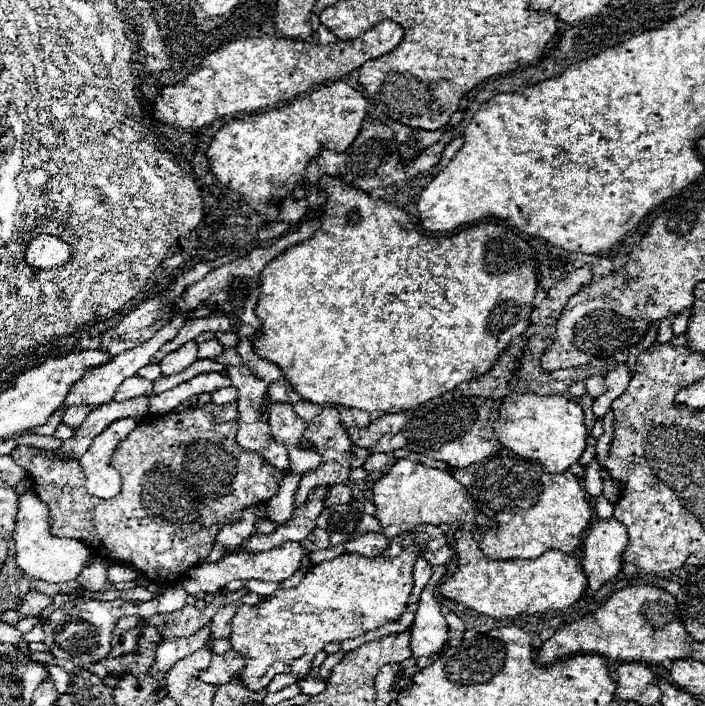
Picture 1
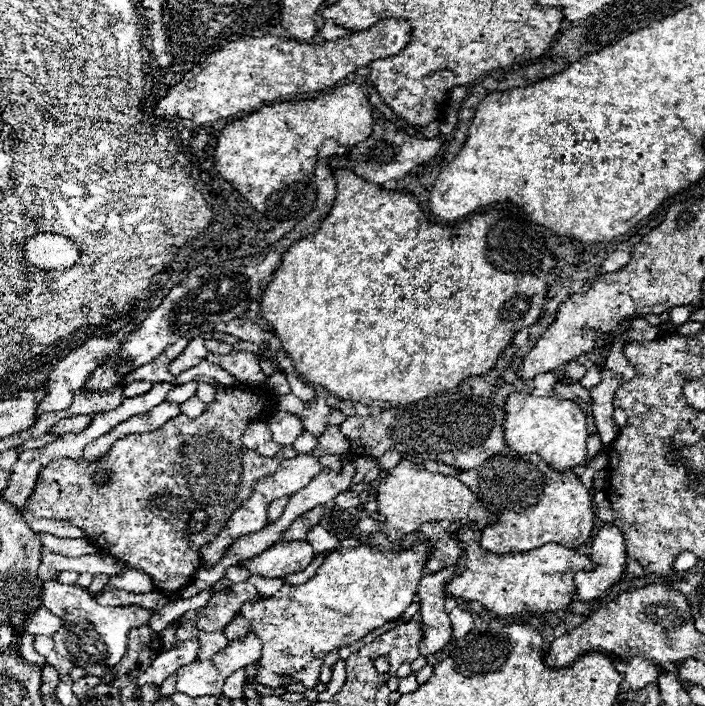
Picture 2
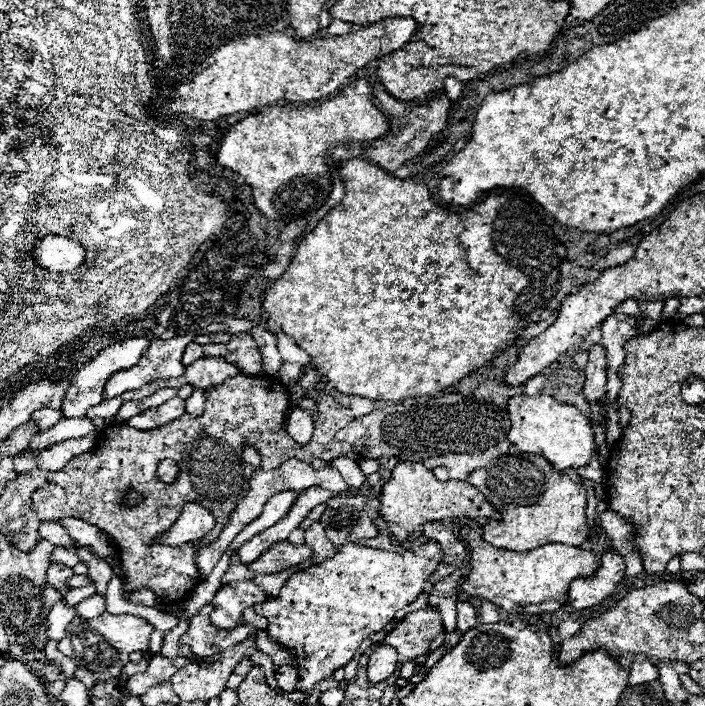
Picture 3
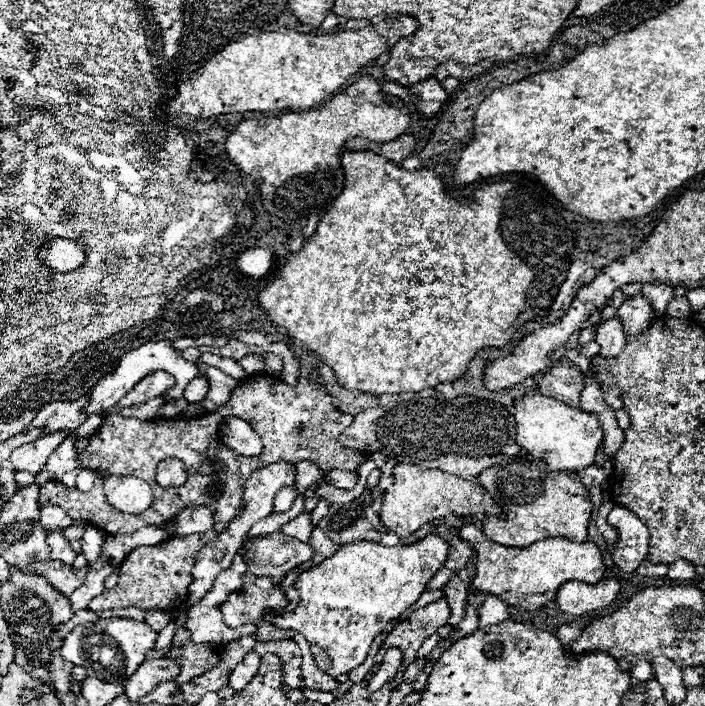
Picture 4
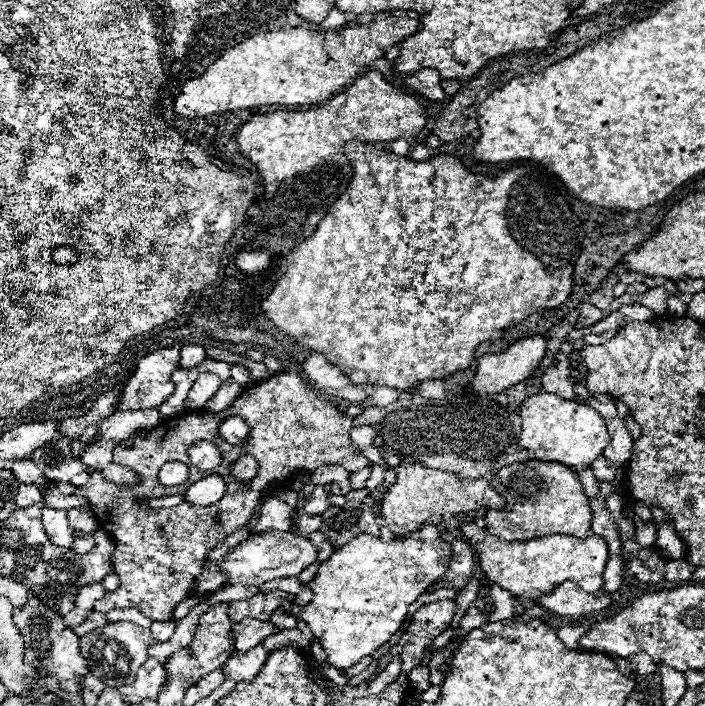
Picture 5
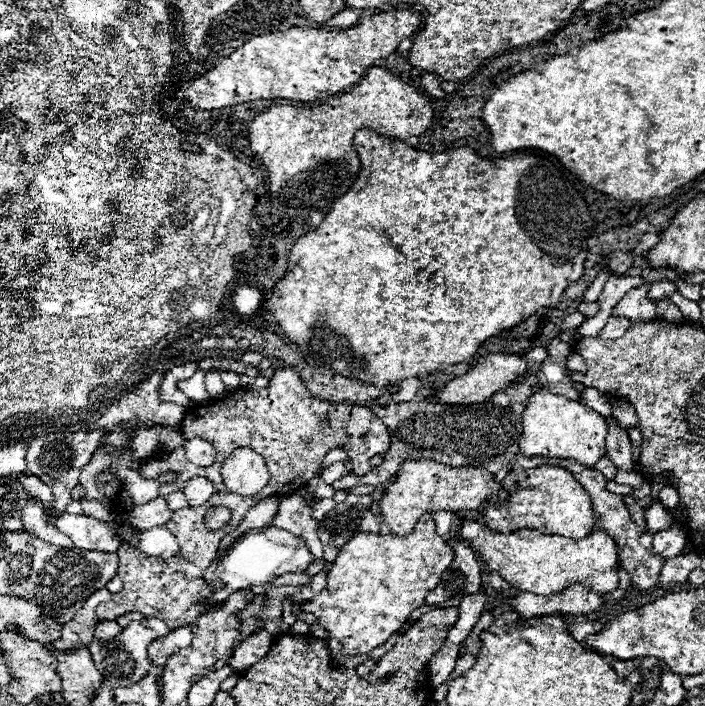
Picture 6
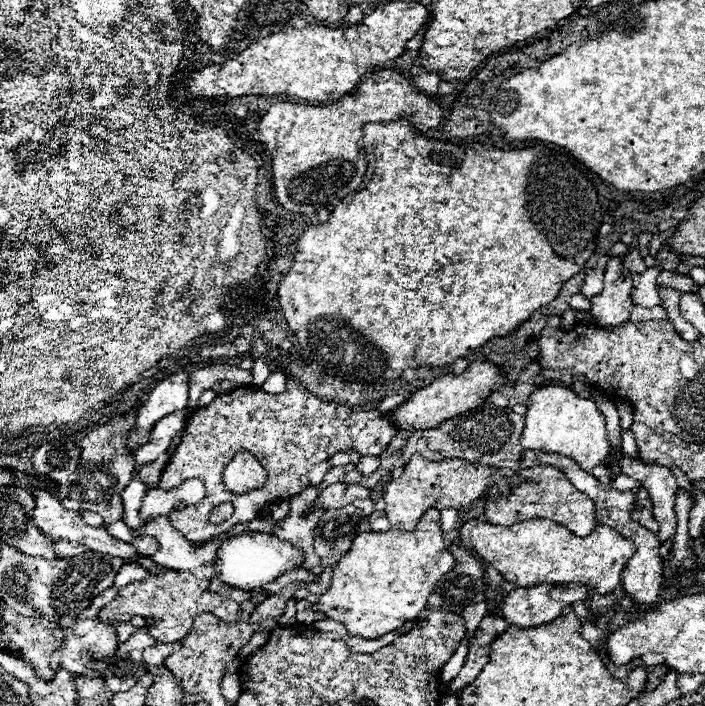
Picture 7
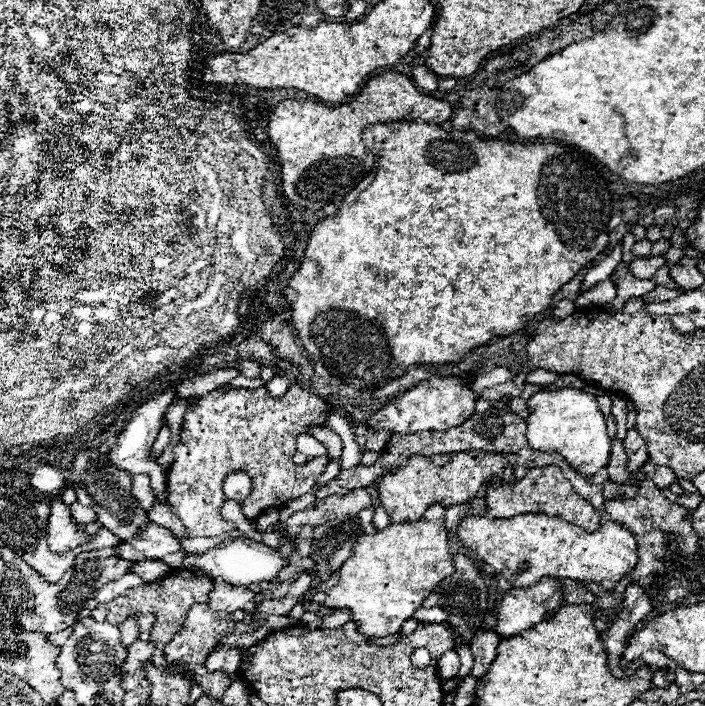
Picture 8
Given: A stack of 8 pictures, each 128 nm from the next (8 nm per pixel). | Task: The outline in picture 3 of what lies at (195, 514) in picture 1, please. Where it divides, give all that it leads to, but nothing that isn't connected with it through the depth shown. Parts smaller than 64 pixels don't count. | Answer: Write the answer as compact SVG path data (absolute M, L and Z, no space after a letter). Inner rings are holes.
M238 374L206 390L206 410L202 416L194 418L184 414L154 430L126 428L126 424L104 428L90 452L70 458L62 470L48 474L46 482L32 492L32 508L40 520L80 518L96 526L114 542L128 578L126 590L146 586L162 604L176 604L198 584L196 552L218 538L230 512L248 492L248 480L256 466L240 458L246 446L258 450L262 456L260 468L264 470L274 470L290 458L312 462L316 458L332 460L346 456L358 460L350 444L336 440L336 432L354 420L352 410L340 406L330 394L322 396L324 382L310 392L318 402L320 418L316 420L312 440L304 446L296 444L286 432L286 414L292 408L286 388L272 376ZM166 458L178 464L178 478L172 484L164 484L156 476L158 464ZM126 490L138 492L144 502L134 508L122 506L122 494ZM188 502L208 508L216 520L216 528L194 542L178 546L156 544L154 540L172 528Z

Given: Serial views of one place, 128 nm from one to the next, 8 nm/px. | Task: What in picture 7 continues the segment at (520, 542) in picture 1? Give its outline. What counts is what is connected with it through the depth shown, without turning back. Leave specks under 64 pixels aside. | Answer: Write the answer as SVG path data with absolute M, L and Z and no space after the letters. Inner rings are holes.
M536 466L536 468L526 468L516 472L510 478L510 496L502 494L490 494L486 500L486 518L492 524L502 524L502 526L512 526L522 520L532 520L532 518L546 518L554 520L556 524L572 530L576 536L588 536L596 528L596 518L594 518L594 502L578 492L560 472L558 468L552 466Z

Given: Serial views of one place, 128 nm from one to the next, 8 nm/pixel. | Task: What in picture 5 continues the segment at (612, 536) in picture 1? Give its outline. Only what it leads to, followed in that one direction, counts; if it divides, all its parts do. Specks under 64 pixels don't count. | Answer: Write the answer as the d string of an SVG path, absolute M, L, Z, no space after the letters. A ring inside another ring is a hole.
M564 582L554 592L540 598L538 604L550 608L560 616L580 616L610 606L610 594L604 590L584 592L580 586Z

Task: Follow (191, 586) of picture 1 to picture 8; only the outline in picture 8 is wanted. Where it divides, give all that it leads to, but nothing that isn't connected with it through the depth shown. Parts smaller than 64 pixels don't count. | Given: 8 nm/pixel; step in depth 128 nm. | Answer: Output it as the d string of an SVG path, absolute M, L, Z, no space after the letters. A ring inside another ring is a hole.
M244 536L218 544L216 548L210 548L202 556L186 556L182 562L182 568L186 568L186 570L198 568L212 578L222 578L224 582L228 582L232 586L250 586L250 584L260 584L260 582L272 582L284 566L288 566L288 560L282 558L276 548L268 548L262 542L248 540Z

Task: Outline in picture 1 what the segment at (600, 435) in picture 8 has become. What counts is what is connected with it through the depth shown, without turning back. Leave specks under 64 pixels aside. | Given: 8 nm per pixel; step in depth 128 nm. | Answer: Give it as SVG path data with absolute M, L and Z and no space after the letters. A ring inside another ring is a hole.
M510 394L498 408L498 420L492 426L494 436L514 454L540 460L546 472L564 472L576 464L586 448L588 430L584 426L584 410L580 404L564 396Z

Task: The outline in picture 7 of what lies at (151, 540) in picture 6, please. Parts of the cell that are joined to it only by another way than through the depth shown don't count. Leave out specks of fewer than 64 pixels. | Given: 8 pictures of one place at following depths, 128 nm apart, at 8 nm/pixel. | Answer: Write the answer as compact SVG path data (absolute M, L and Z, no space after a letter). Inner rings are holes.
M156 518L148 524L144 524L138 530L138 536L152 536L158 540L158 552L152 556L152 560L160 566L172 568L172 570L192 570L198 568L204 562L214 562L216 552L220 550L222 538L214 538L202 548L196 548L176 528L170 526L168 518ZM116 520L116 522L112 522L112 524L106 524L106 530L108 530L114 538L118 538L118 540L122 540L122 542L132 542L132 530L128 530L128 524L126 524L124 520Z

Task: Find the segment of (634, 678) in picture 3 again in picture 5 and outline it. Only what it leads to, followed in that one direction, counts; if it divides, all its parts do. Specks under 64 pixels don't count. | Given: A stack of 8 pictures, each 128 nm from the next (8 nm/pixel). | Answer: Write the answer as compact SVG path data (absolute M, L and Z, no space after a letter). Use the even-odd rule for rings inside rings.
M640 654L638 658L634 656L632 658L632 670L636 672L636 674L652 674L652 672L656 672L656 662L650 658L650 656L644 656L644 654Z

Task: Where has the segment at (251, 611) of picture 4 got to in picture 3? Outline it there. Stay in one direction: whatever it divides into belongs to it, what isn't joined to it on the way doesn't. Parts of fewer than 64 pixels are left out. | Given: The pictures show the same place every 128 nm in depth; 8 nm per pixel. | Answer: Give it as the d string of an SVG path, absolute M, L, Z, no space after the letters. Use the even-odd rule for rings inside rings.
M242 580L242 582L232 582L228 586L222 586L216 596L212 598L212 614L210 620L216 628L230 630L240 624L240 614L254 604L260 604L268 600L268 596L252 582L252 580Z

